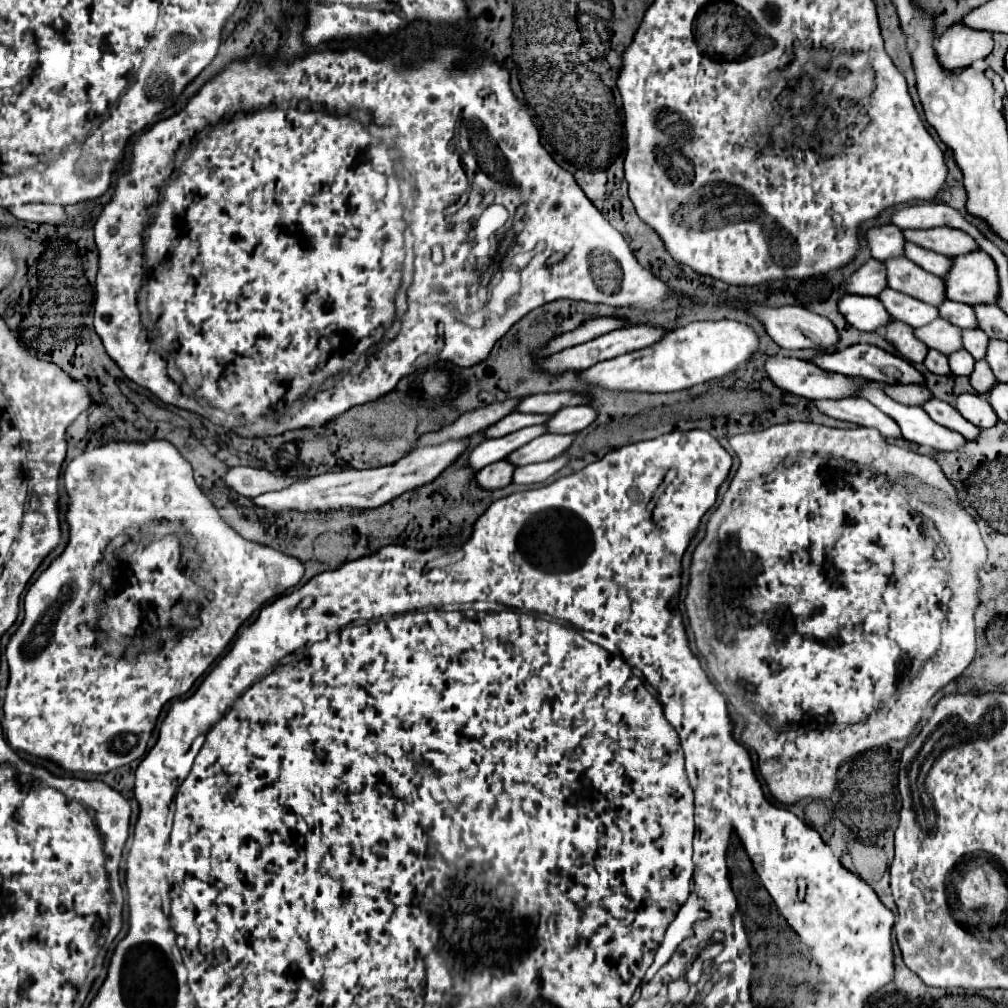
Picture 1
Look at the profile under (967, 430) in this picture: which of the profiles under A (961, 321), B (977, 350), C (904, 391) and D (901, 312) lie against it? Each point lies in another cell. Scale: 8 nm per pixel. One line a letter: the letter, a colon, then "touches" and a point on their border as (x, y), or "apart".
A: apart
B: apart
C: touches (926, 401)
D: apart

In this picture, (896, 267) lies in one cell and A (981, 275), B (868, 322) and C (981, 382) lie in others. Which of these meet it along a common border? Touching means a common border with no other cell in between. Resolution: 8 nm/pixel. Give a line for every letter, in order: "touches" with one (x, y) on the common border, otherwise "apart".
A: touches (945, 288)
B: apart
C: apart

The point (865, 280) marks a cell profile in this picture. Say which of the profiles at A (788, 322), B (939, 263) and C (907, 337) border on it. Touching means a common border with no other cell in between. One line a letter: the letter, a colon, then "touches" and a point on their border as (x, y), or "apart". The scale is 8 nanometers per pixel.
A: apart
B: apart
C: apart

